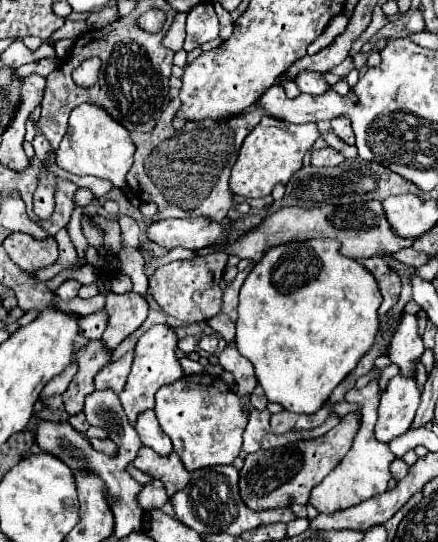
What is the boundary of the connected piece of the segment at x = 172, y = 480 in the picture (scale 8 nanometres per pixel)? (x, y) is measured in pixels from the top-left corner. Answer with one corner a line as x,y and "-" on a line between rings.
140,447
138,457
134,459
132,465
142,473
148,473
154,479
162,481
168,497
184,489
184,485
190,481
190,471
186,471
186,467
182,465
180,457
174,451
168,457
160,457
150,447

